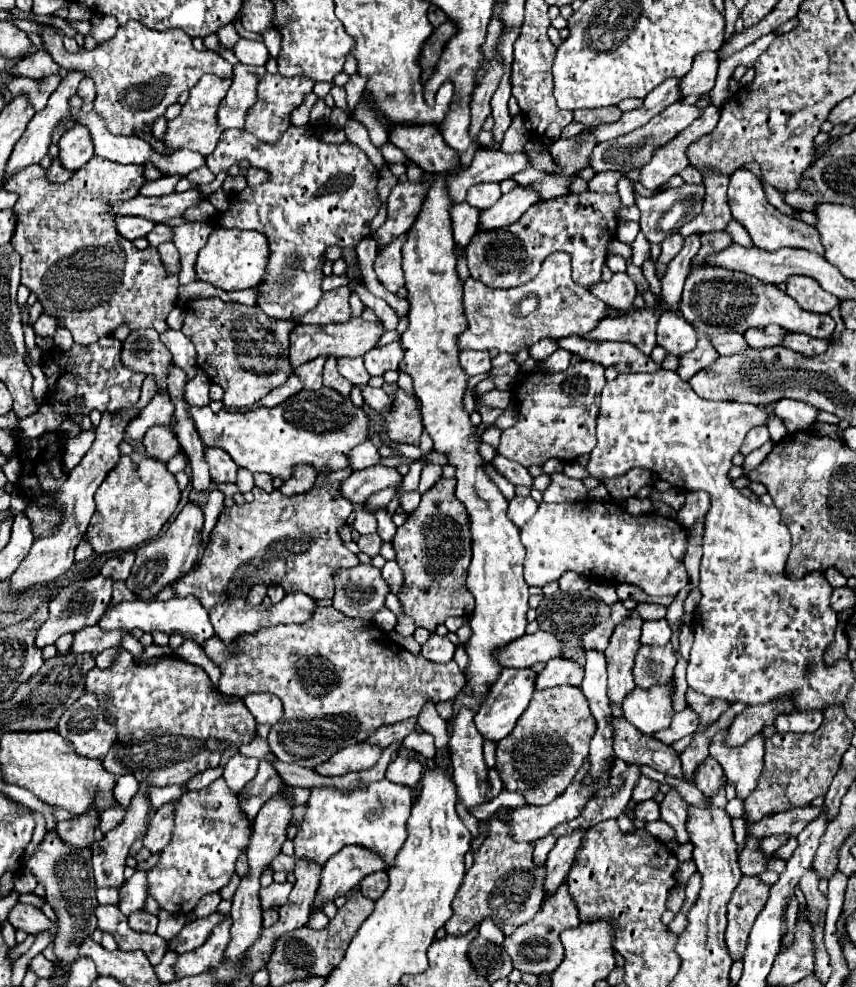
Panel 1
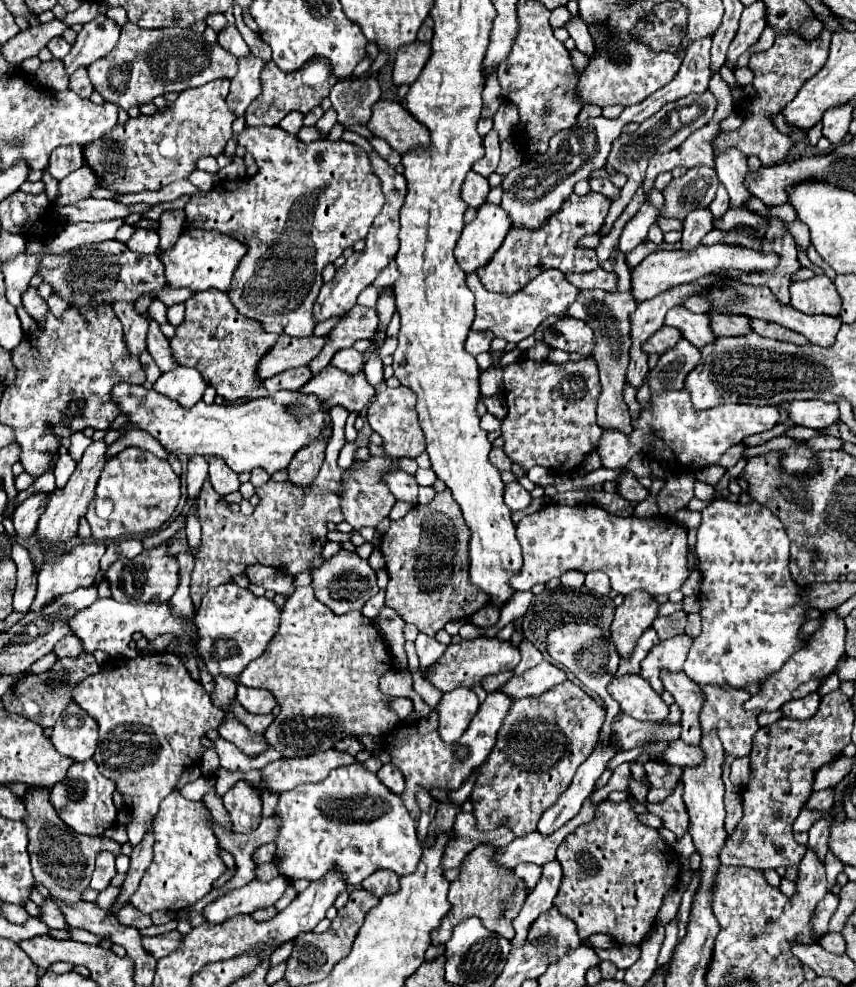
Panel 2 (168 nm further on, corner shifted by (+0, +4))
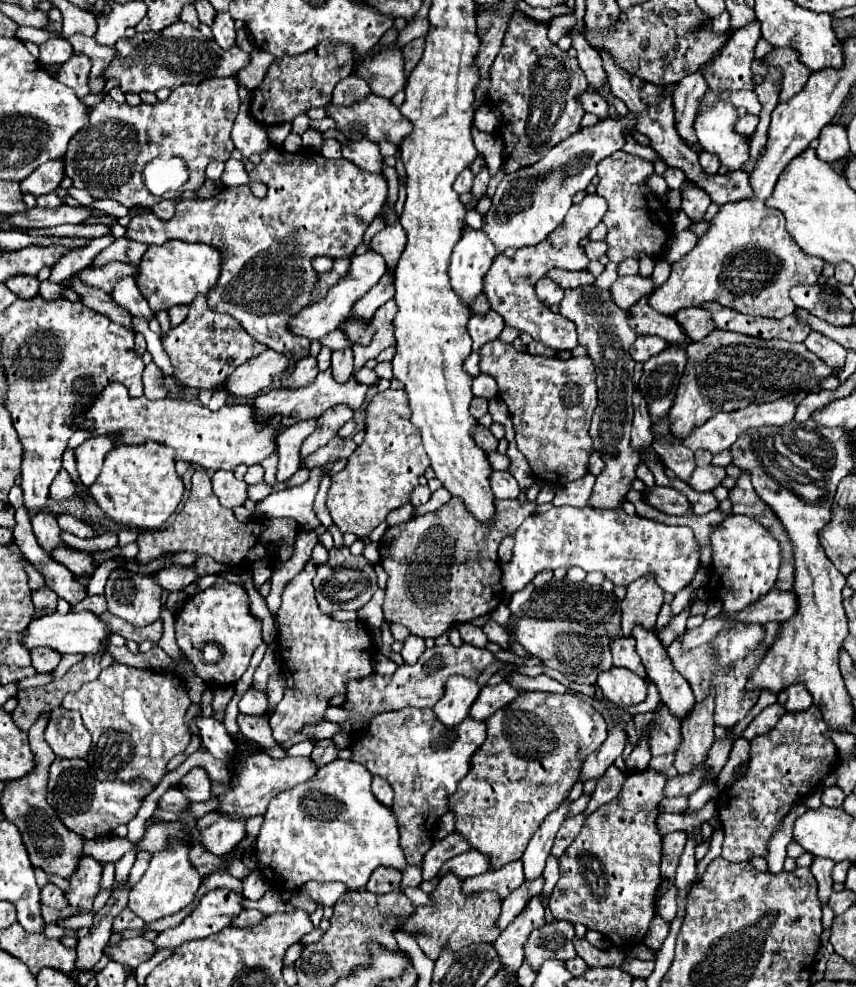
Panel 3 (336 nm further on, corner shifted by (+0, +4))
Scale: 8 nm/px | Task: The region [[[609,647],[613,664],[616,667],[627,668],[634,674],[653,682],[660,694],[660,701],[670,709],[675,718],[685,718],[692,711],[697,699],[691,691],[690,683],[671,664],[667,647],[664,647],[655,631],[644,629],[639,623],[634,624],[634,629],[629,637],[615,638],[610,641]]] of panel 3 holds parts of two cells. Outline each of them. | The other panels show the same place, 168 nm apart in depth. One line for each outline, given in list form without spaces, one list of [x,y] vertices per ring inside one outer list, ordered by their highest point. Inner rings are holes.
[[[639,623],[634,624],[634,629],[632,629],[630,636],[635,640],[635,650],[645,668],[646,680],[650,680],[656,685],[656,689],[660,694],[660,701],[670,709],[675,718],[685,718],[692,711],[697,699],[695,699],[694,693],[691,691],[690,683],[671,664],[667,647],[664,647],[655,631],[644,629]]]
[[[631,636],[618,637],[610,641],[610,652],[616,667],[627,668],[638,676],[646,679],[645,668],[635,650],[635,640]]]

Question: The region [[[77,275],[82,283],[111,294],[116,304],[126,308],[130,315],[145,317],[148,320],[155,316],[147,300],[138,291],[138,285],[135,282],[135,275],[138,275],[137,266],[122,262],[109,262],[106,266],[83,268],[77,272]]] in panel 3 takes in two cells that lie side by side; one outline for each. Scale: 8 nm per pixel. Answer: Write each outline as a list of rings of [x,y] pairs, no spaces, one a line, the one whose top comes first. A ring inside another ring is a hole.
[[[109,262],[106,266],[83,268],[77,272],[77,275],[82,283],[111,294],[116,287],[117,280],[138,275],[138,267],[122,262]]]
[[[126,276],[117,280],[116,287],[111,292],[111,298],[116,301],[116,304],[122,305],[122,308],[126,308],[126,311],[130,312],[130,315],[145,317],[148,320],[155,316],[147,304],[147,300],[138,291],[135,276]]]

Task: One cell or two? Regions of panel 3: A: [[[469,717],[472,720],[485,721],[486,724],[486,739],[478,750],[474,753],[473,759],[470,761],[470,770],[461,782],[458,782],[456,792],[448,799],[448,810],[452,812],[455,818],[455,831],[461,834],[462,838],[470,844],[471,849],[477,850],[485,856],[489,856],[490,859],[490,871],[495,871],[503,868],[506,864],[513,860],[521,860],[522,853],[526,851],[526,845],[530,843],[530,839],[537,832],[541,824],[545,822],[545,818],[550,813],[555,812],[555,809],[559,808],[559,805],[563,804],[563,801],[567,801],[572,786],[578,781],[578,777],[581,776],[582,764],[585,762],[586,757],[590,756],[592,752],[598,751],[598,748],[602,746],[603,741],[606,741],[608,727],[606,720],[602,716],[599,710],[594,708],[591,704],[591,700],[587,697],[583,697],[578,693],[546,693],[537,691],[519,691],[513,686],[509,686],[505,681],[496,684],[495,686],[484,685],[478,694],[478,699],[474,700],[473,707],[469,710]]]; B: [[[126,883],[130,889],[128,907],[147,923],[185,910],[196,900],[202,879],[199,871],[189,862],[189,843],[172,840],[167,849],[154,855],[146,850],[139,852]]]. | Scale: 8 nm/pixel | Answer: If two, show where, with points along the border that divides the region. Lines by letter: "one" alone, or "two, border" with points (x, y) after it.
A: two, border (521, 691), (511, 701), (498, 708), (484, 720)
B: two, border (152, 855), (147, 868), (131, 890)

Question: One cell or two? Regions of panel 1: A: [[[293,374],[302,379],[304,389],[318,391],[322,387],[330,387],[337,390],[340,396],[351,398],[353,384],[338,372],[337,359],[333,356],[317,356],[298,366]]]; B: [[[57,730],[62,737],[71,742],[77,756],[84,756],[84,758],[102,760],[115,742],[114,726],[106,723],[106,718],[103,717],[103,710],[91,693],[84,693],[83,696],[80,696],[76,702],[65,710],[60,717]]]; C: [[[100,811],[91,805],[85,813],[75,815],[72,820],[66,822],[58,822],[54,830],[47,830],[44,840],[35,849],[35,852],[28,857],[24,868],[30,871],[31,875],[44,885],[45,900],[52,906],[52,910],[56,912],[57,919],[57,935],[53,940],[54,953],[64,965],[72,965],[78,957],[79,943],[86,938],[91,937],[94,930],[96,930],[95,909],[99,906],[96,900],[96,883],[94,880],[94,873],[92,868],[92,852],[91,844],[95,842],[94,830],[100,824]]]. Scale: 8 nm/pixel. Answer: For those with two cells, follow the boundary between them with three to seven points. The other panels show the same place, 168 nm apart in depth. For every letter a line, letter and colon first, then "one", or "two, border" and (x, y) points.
A: two, border (329, 356), (323, 363), (323, 386)
B: one
C: two, border (55, 829), (66, 843), (74, 847), (90, 847)

